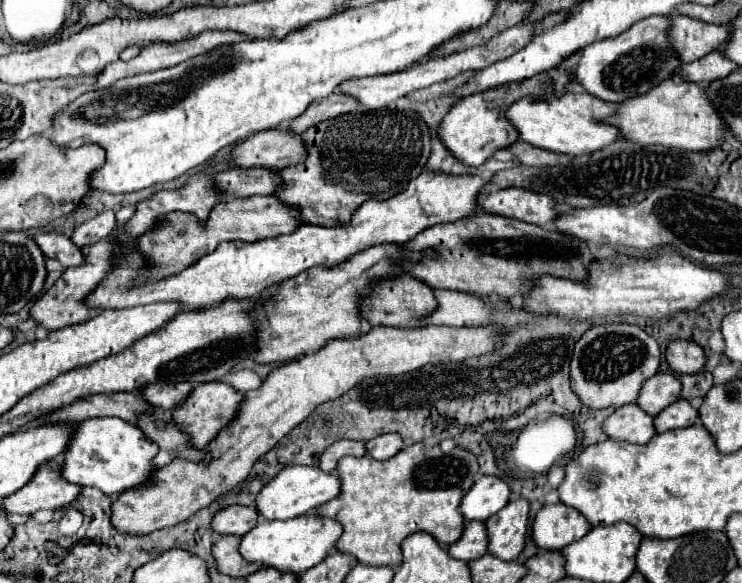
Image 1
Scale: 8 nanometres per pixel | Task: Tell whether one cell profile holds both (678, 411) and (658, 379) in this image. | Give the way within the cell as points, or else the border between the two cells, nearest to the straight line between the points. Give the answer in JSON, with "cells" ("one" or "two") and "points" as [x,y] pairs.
{"cells":"two","points":[[654,417],[682,397]]}

